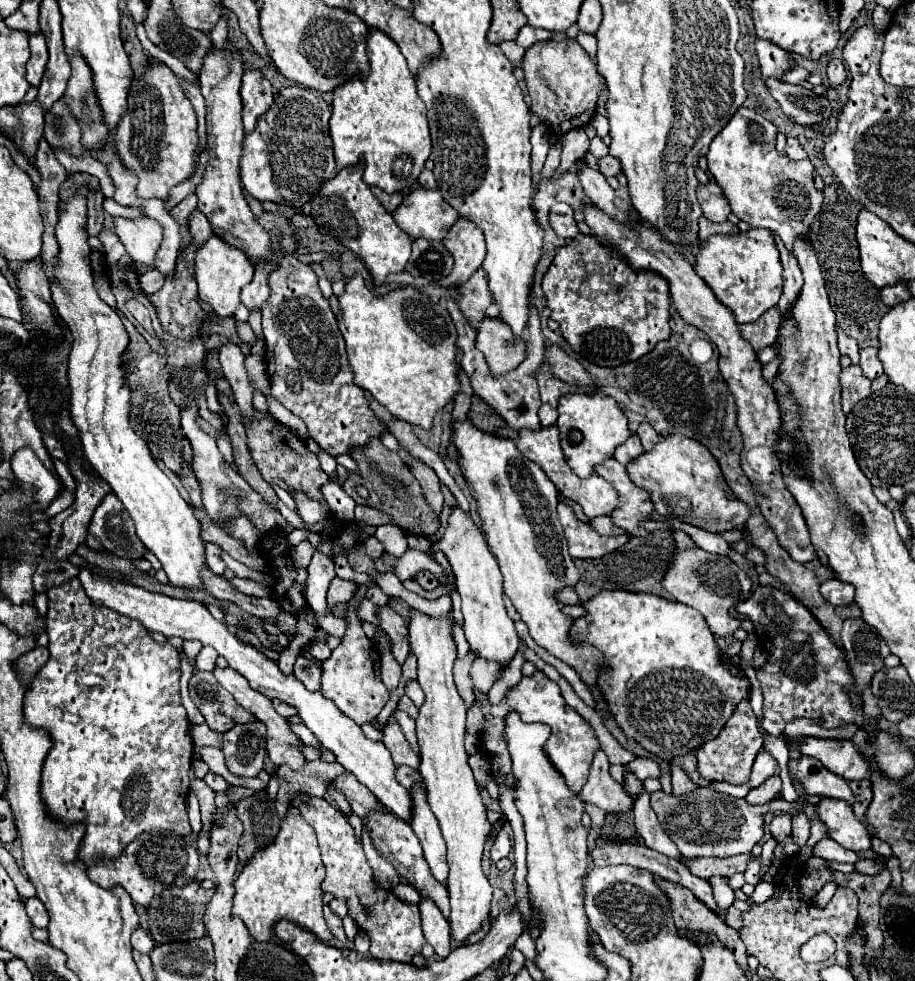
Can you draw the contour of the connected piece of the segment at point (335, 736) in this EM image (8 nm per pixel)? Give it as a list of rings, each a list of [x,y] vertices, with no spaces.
[[[81,569],[79,579],[83,583],[83,589],[87,591],[89,599],[95,605],[101,607],[109,607],[113,611],[117,611],[119,615],[125,615],[129,619],[139,621],[145,629],[149,631],[159,631],[165,637],[181,637],[181,639],[197,639],[203,645],[211,645],[221,657],[227,659],[229,667],[235,669],[237,673],[241,673],[249,685],[267,695],[269,699],[281,699],[285,703],[289,703],[291,707],[297,709],[297,715],[301,717],[301,721],[307,725],[307,729],[319,739],[319,743],[331,751],[337,759],[337,763],[341,763],[345,767],[345,771],[349,771],[351,775],[357,777],[359,783],[363,783],[375,797],[377,801],[381,801],[389,811],[393,811],[397,817],[401,817],[403,821],[411,821],[413,817],[413,801],[411,801],[411,791],[401,787],[399,781],[395,779],[395,763],[391,759],[389,749],[383,743],[371,741],[363,735],[361,727],[355,725],[353,719],[347,719],[347,715],[343,715],[335,703],[331,703],[331,699],[315,693],[315,691],[307,691],[303,683],[299,683],[299,679],[295,675],[285,675],[281,673],[279,665],[271,659],[267,659],[263,653],[259,653],[253,645],[245,645],[241,643],[225,625],[225,621],[217,621],[203,603],[199,601],[187,601],[187,599],[171,599],[167,595],[161,593],[151,593],[143,587],[135,587],[135,585],[125,585],[121,581],[109,579],[109,577],[101,577],[101,575],[93,575],[89,569]]]

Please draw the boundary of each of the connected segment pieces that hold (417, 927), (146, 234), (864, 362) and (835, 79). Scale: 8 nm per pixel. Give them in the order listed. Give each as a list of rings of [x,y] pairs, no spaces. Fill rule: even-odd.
[[[309,797],[309,799],[311,799],[309,805],[301,803],[299,799],[291,801],[291,805],[301,811],[303,819],[317,833],[319,847],[321,847],[321,859],[327,869],[327,875],[323,881],[323,891],[349,901],[349,915],[355,919],[357,927],[361,927],[371,939],[371,949],[369,949],[371,957],[411,963],[413,955],[419,953],[421,945],[425,943],[425,937],[421,931],[419,907],[399,901],[391,891],[381,889],[373,881],[371,867],[363,853],[363,845],[355,839],[353,827],[347,823],[347,817],[341,811],[331,807],[325,799],[319,799],[319,797]]]
[[[115,217],[115,233],[125,245],[127,253],[133,261],[153,265],[155,253],[161,245],[163,231],[155,219],[137,217],[137,219],[123,219]]]
[[[867,347],[867,349],[861,349],[861,351],[859,351],[859,355],[861,355],[859,365],[861,365],[863,375],[865,375],[867,379],[871,379],[871,381],[873,381],[875,377],[883,375],[883,367],[881,367],[881,363],[879,363],[879,359],[877,359],[877,349]]]
[[[831,59],[828,64],[828,78],[832,86],[838,86],[847,81],[847,69],[839,59]]]

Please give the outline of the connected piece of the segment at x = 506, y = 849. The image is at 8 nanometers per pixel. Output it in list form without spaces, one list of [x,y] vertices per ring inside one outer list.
[[[497,829],[495,843],[493,843],[493,847],[491,847],[491,859],[493,859],[493,863],[497,863],[497,861],[503,859],[503,857],[509,857],[511,847],[513,847],[511,837],[509,837],[503,829]]]

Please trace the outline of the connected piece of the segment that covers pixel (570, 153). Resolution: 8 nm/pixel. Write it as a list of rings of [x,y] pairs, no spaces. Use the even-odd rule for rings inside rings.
[[[583,128],[572,129],[562,136],[562,154],[560,165],[555,171],[556,178],[566,171],[572,171],[575,161],[589,150],[590,145]]]

